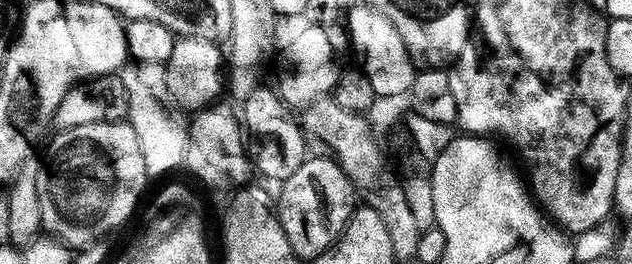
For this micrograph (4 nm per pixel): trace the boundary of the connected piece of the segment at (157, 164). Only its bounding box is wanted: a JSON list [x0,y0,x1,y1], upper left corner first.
[121,64,189,180]

